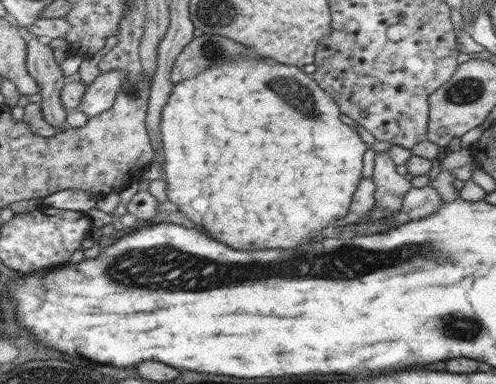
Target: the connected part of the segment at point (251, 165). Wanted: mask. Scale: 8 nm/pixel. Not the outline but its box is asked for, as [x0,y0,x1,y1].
[161,57,393,249]

